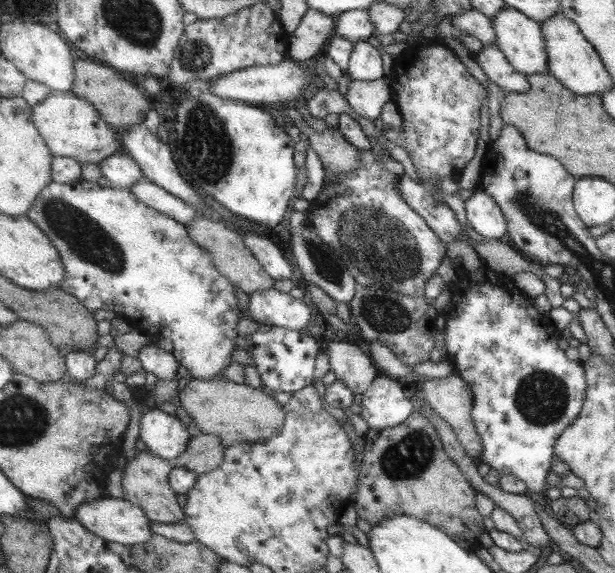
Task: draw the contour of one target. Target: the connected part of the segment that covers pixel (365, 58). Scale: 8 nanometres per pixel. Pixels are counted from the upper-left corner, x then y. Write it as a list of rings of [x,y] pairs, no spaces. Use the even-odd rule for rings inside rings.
[[[366,41],[353,44],[347,67],[350,80],[378,80],[384,76],[381,66],[378,48]]]

